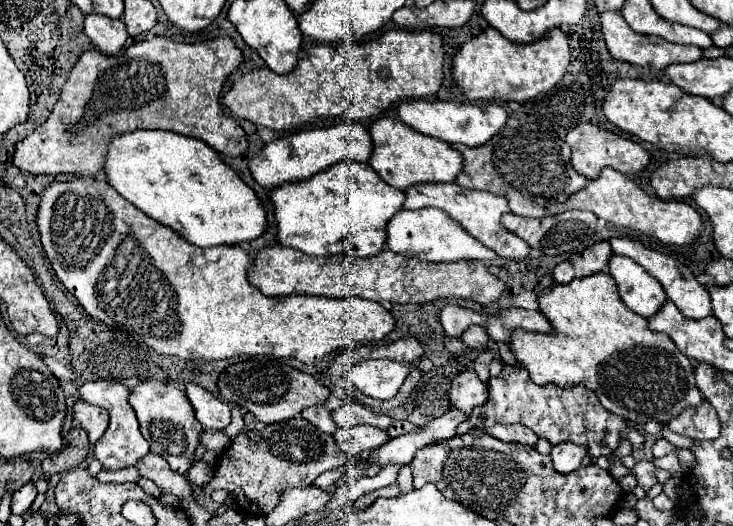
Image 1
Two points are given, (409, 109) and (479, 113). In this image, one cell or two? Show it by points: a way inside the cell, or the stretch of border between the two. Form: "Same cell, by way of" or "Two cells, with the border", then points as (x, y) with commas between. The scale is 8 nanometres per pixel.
Same cell, by way of (424, 118), (472, 112)

